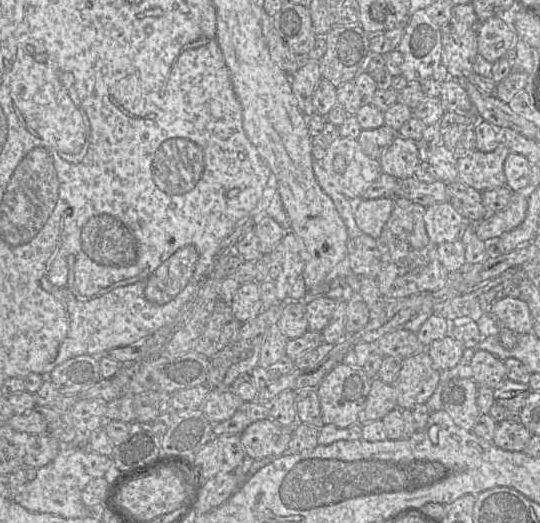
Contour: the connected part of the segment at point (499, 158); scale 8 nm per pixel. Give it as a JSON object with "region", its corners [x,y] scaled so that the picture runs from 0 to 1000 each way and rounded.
{"region":[[[928,270],[913,289],[880,287],[848,302],[848,344],[889,367],[933,356],[933,310],[944,291]]]}

